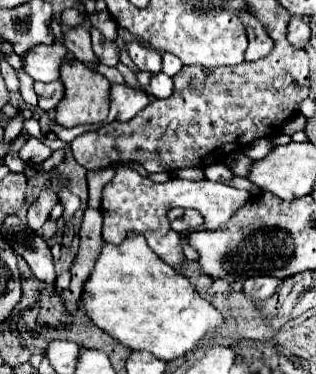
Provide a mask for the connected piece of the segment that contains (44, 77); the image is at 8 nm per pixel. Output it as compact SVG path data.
M53 19L50 27L55 36L54 42L48 46L44 46L44 44L34 46L32 50L28 50L22 56L26 74L32 76L34 80L40 80L40 82L58 80L60 78L60 66L62 66L62 60L66 56L66 50L60 42L60 38L62 38L61 25Z

